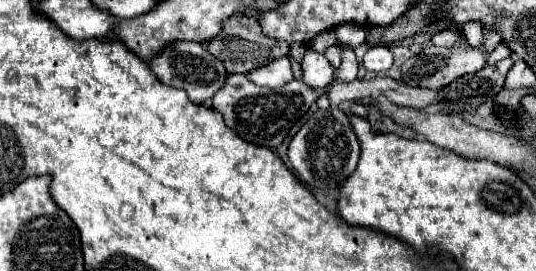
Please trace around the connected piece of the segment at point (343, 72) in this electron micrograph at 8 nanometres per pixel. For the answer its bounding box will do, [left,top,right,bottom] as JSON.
[335,41,357,81]

